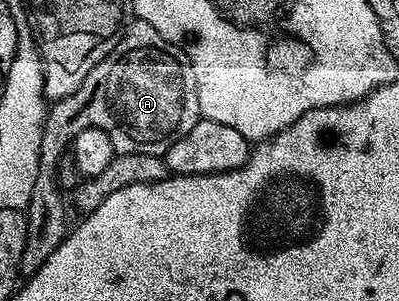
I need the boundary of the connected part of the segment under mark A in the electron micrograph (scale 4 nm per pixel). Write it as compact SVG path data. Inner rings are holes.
M134 18L127 23L126 32L116 42L113 50L102 59L84 78L84 82L71 96L63 100L55 100L49 105L42 131L42 145L40 146L40 162L38 163L38 177L36 186L32 186L30 200L26 203L26 241L22 255L21 275L28 278L48 262L52 250L60 246L66 238L68 225L66 225L66 212L62 209L63 189L58 182L58 163L71 151L76 134L80 130L99 128L112 138L115 153L150 154L165 157L166 151L173 146L198 120L203 119L200 110L200 94L196 90L196 70L188 58L188 54L168 42L148 22Z

